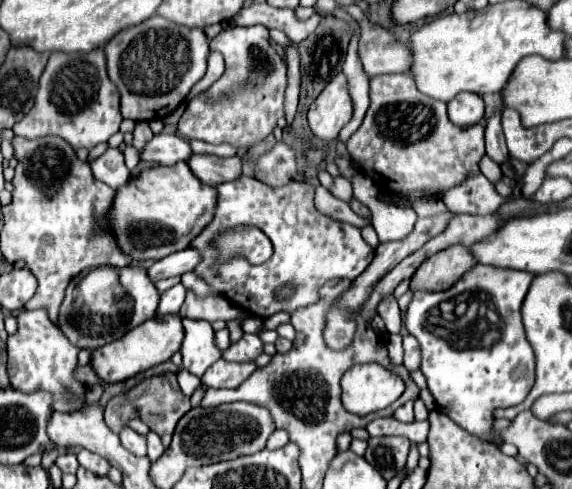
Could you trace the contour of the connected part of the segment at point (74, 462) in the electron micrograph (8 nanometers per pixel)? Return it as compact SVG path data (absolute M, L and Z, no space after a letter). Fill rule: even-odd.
M74 453L60 455L60 457L56 459L56 465L58 465L64 473L76 473L76 471L78 471L78 467L80 467L80 463L78 463L78 459L76 459L76 455L74 455Z

